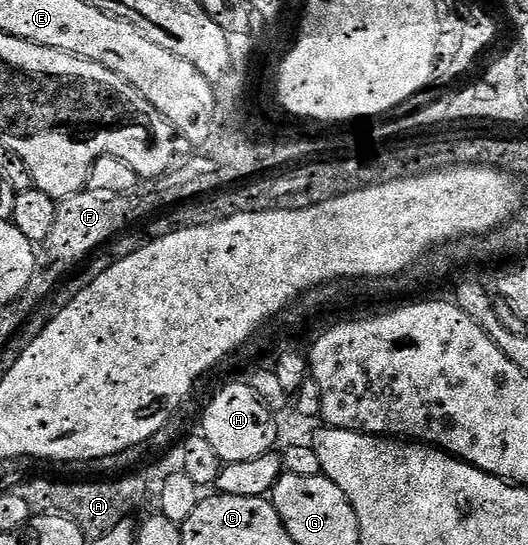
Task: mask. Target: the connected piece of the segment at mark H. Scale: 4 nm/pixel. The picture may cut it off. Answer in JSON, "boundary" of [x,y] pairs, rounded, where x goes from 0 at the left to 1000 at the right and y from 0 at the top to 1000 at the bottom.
{"boundary":[[[464,697],[428,706],[398,736],[383,765],[381,800],[402,813],[409,835],[426,851],[462,850],[470,842],[492,842],[492,835],[513,829],[527,809],[527,780],[521,760],[485,725],[485,717]]]}

